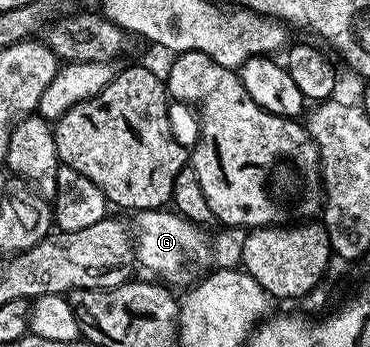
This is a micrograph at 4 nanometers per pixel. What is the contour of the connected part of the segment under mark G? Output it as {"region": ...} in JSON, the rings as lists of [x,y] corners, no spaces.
{"region":[[[163,207],[144,209],[133,214],[132,233],[137,264],[141,268],[143,265],[150,272],[147,274],[166,283],[186,276],[201,278],[212,265],[211,238],[206,238],[188,218],[181,217],[178,213],[169,213],[170,211]]]}

